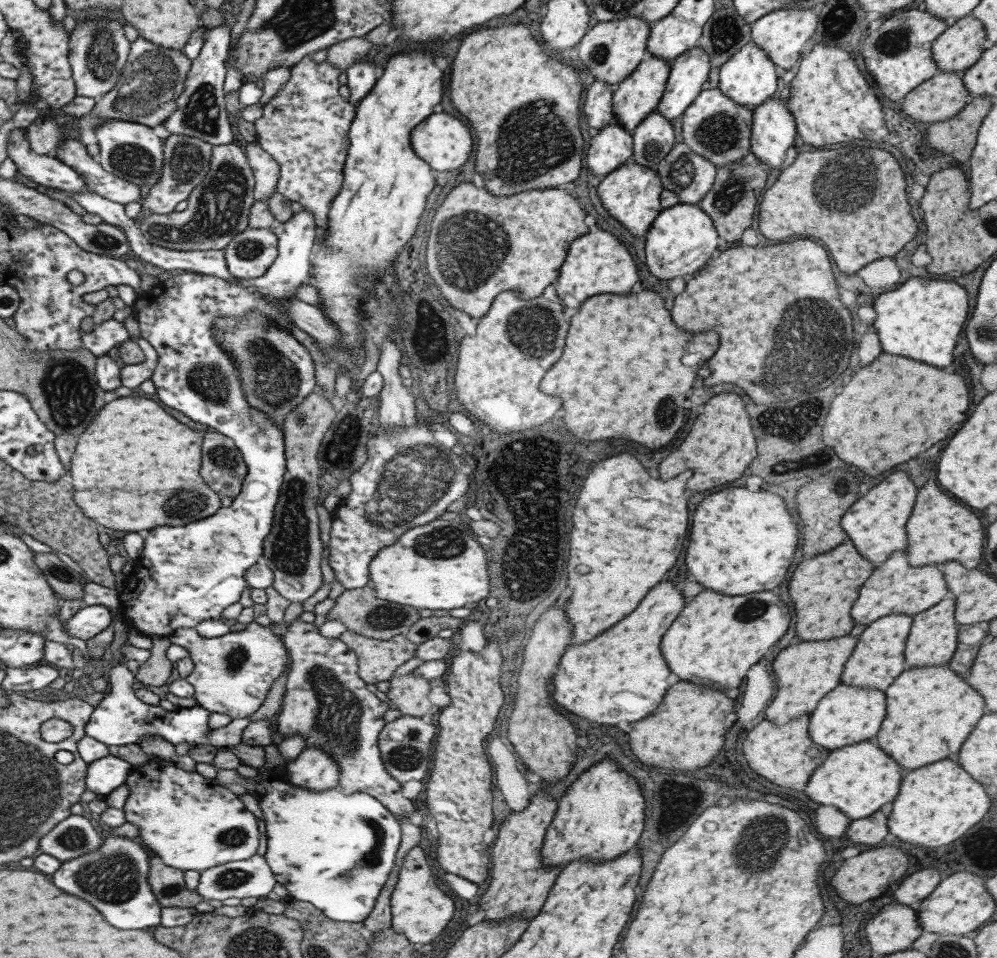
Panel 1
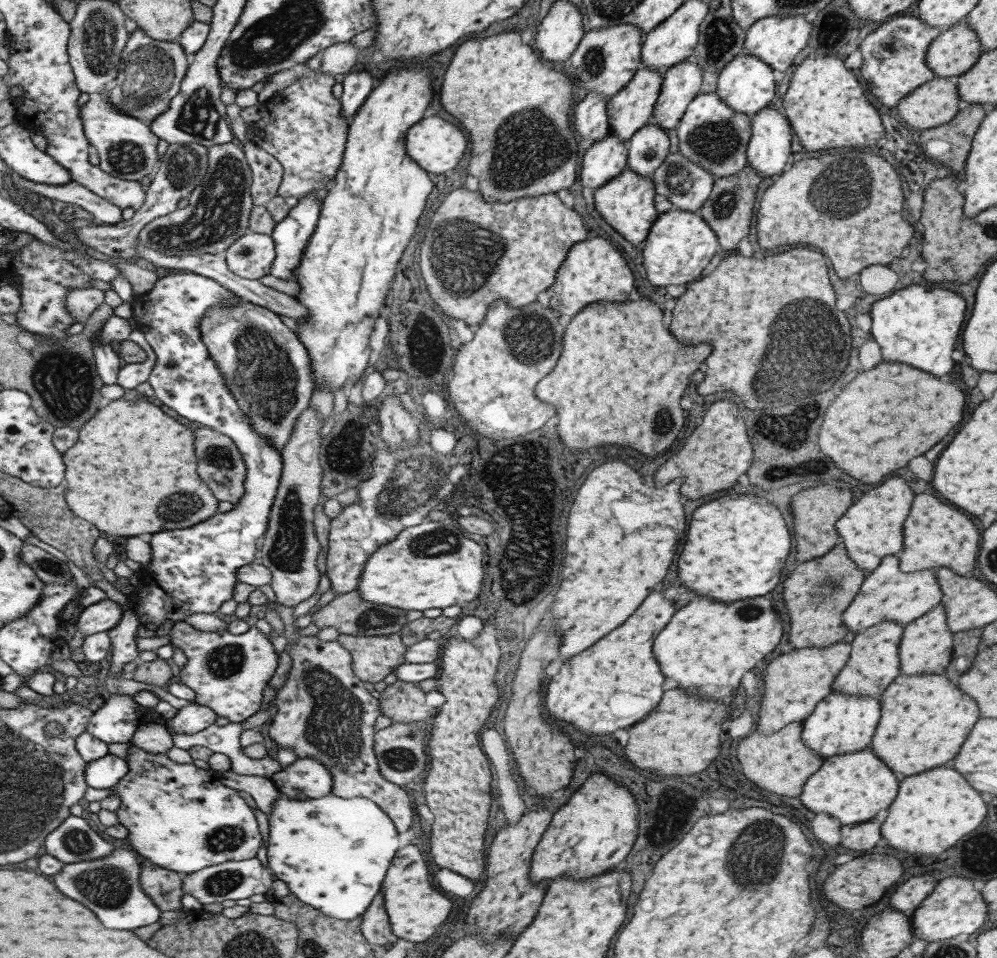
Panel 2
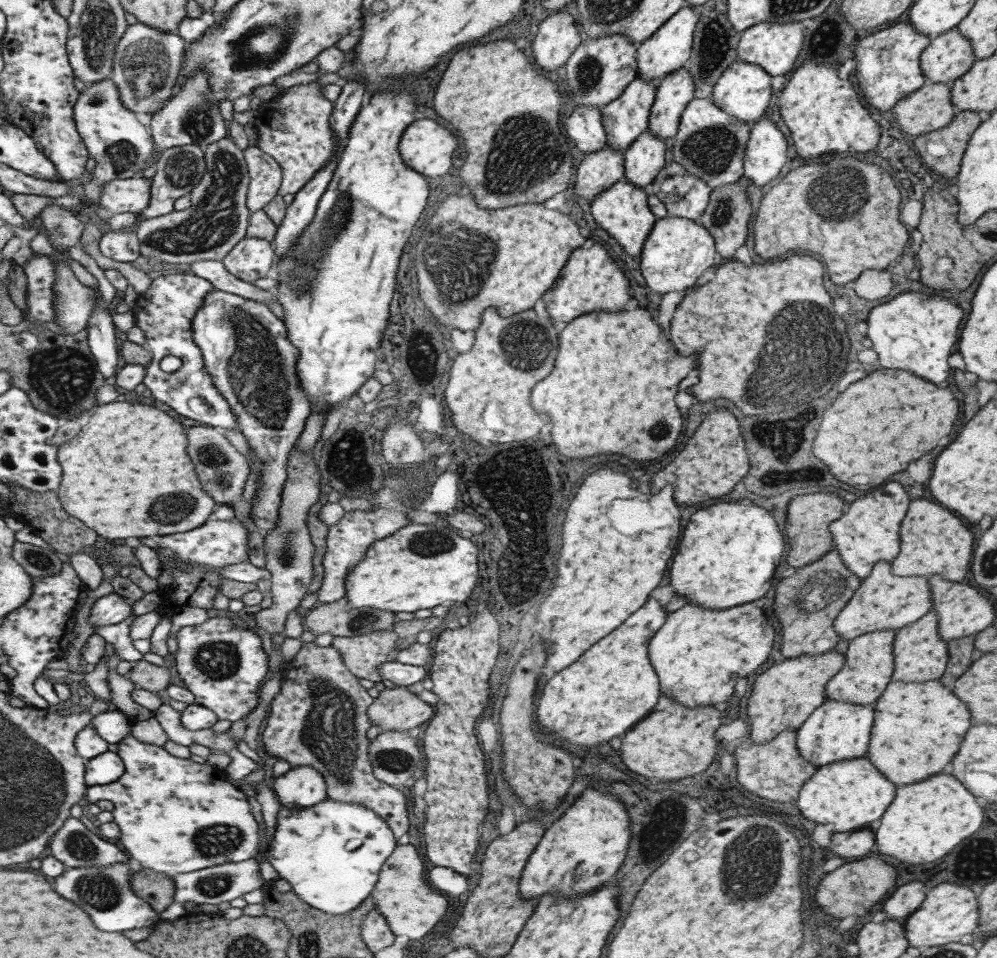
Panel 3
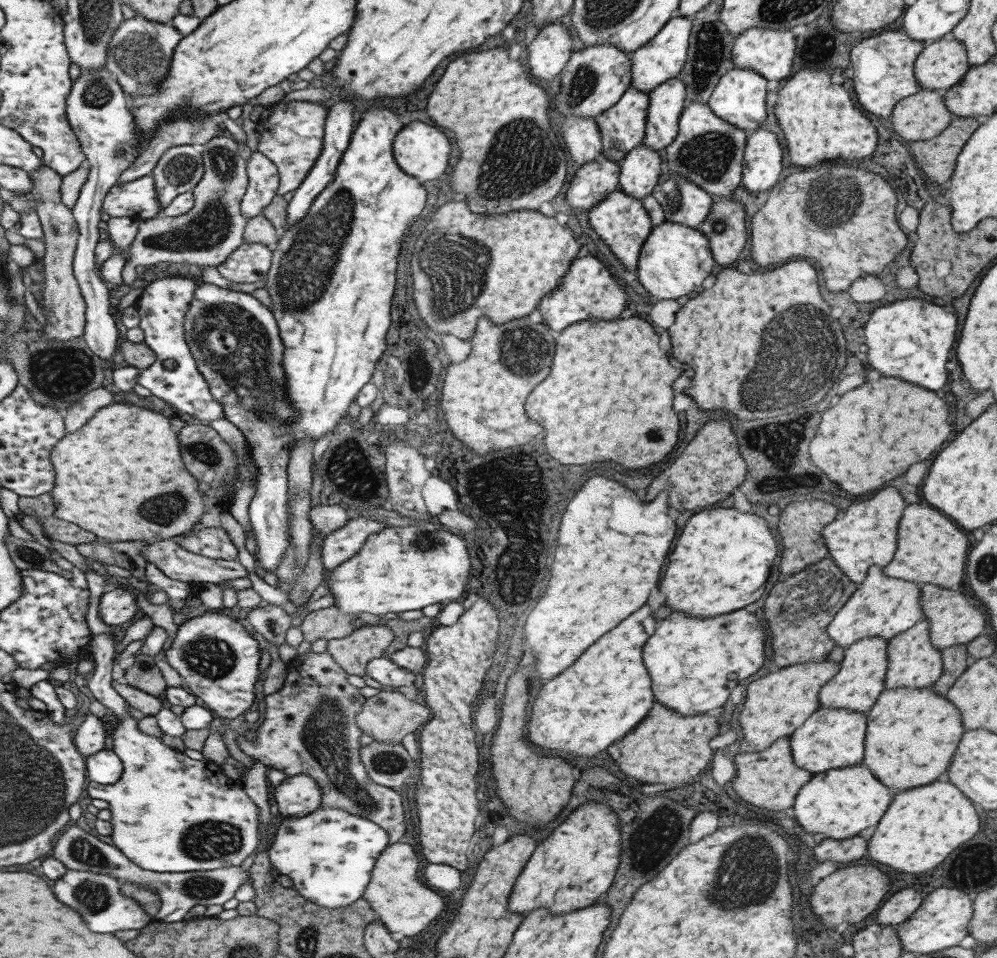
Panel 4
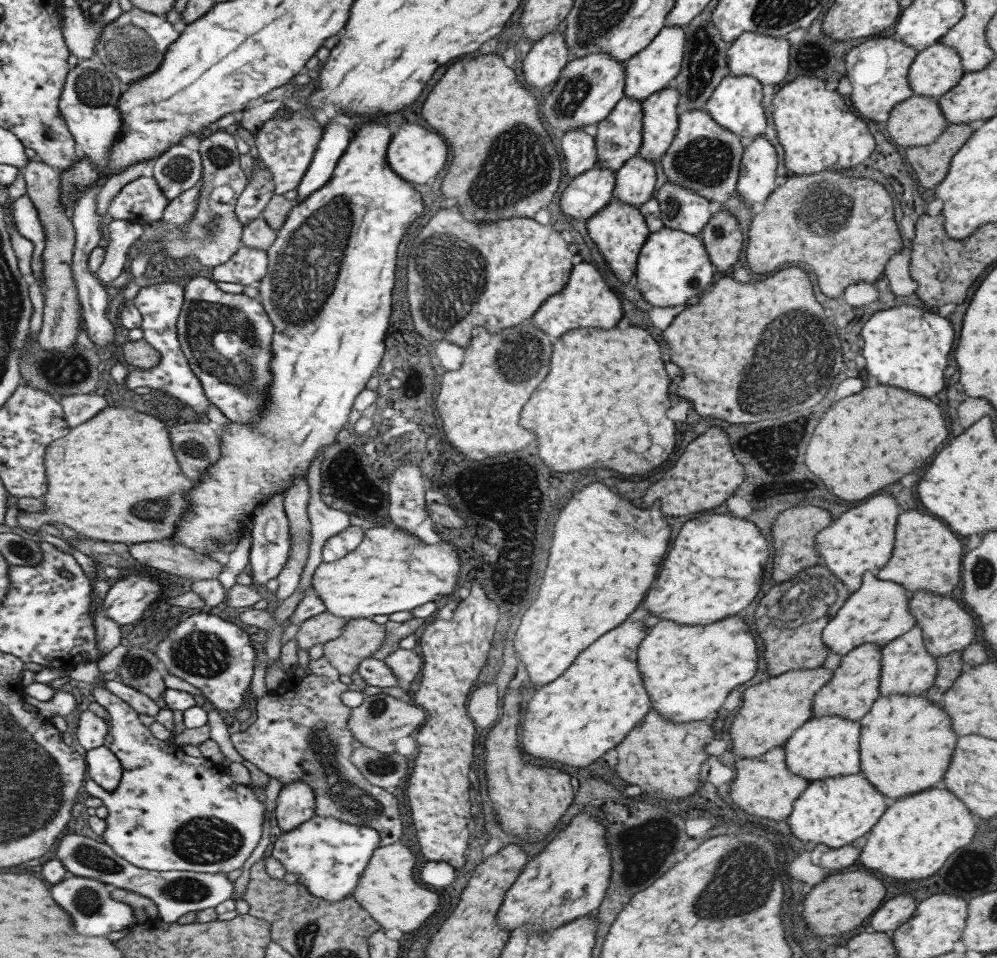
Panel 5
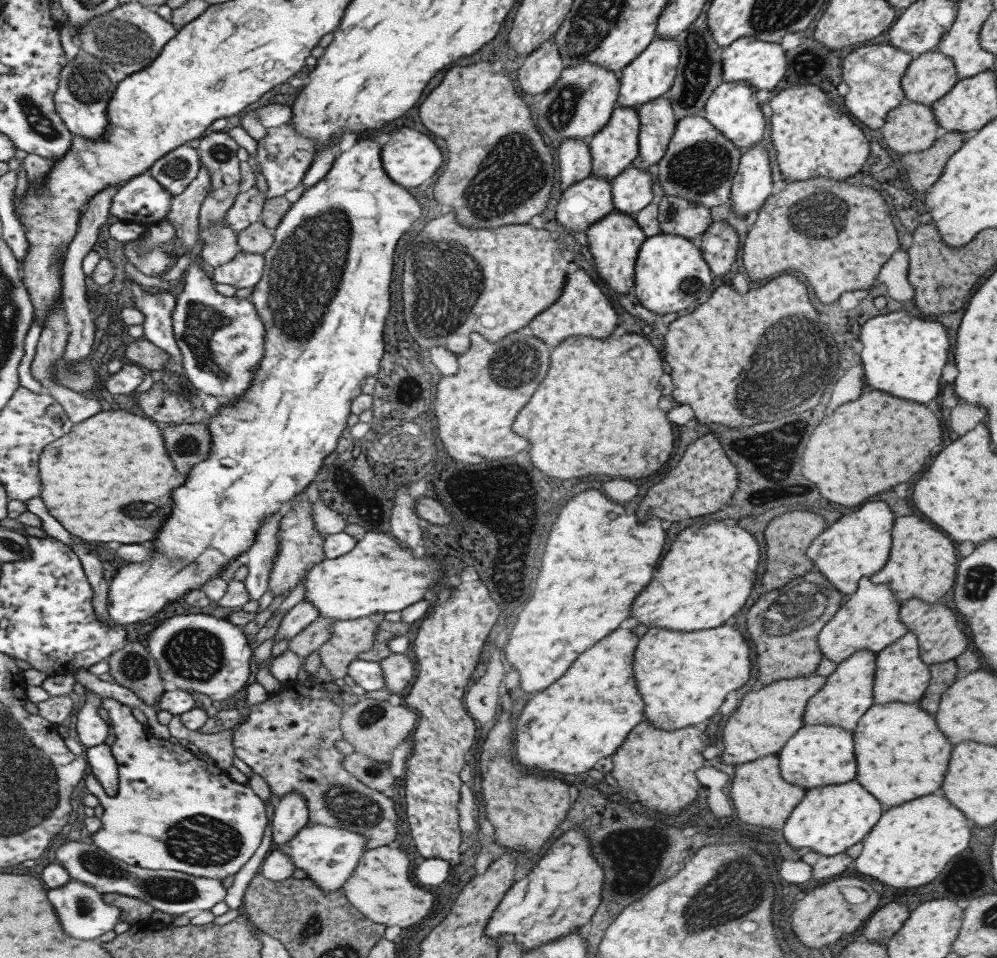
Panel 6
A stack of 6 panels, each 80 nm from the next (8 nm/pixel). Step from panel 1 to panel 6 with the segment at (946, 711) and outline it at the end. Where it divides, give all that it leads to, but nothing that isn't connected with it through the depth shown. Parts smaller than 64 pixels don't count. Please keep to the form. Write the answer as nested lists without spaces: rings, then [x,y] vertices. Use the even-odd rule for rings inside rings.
[[[886,702],[885,704],[873,704],[871,705],[857,721],[856,727],[852,729],[853,737],[853,754],[856,762],[856,771],[854,780],[856,780],[873,798],[879,800],[881,808],[891,808],[891,806],[899,806],[907,800],[913,800],[913,798],[919,798],[919,796],[927,796],[931,792],[935,792],[939,786],[941,786],[941,780],[943,780],[943,774],[947,770],[947,758],[949,758],[949,752],[951,752],[951,746],[949,742],[945,740],[945,736],[935,728],[935,722],[933,718],[929,716],[928,712],[925,712],[922,708],[917,706],[916,702]]]

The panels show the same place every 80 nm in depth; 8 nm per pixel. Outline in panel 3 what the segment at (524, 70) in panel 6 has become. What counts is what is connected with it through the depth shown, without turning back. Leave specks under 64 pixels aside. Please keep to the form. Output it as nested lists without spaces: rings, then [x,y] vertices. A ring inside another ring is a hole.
[[[564,11],[549,13],[531,38],[531,54],[535,65],[543,72],[564,64],[579,46],[583,37],[575,27],[576,21]]]

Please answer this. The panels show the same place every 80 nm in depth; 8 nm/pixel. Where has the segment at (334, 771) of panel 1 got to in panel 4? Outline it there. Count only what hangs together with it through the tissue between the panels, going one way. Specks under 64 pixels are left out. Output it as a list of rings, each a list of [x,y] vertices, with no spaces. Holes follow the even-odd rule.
[[[306,774],[285,777],[274,788],[273,796],[281,817],[301,818],[321,806],[320,788]]]

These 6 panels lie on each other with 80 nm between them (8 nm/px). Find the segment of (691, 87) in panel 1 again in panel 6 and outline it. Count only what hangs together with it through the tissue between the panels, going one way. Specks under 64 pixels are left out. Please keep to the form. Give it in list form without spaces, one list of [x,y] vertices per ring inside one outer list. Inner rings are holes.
[[[654,98],[636,108],[638,116],[638,151],[632,166],[647,168],[665,152],[676,122],[668,98]]]

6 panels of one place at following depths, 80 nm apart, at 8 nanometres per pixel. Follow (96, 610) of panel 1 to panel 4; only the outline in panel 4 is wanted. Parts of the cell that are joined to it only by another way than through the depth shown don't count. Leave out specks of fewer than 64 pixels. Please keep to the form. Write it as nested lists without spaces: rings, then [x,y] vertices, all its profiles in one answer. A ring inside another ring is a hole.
[[[113,586],[106,589],[100,597],[98,616],[103,624],[117,626],[129,622],[137,614],[135,595],[131,589]]]

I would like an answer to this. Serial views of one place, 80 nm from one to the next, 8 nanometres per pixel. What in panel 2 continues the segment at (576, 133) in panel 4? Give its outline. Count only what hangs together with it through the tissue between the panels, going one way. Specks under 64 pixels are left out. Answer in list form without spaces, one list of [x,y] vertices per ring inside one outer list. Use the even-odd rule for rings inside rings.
[[[594,92],[586,94],[571,111],[574,121],[571,125],[581,142],[596,142],[610,132],[606,113],[607,99]]]

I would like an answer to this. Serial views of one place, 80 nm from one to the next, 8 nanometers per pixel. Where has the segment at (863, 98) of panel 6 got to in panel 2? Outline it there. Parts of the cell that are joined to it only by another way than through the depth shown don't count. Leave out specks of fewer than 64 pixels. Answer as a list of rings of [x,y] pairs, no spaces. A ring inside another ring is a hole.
[[[902,15],[888,18],[859,40],[861,65],[859,76],[865,88],[883,106],[895,106],[900,98],[934,77],[927,68],[925,53],[929,43],[939,36],[938,28],[926,26],[917,17]]]

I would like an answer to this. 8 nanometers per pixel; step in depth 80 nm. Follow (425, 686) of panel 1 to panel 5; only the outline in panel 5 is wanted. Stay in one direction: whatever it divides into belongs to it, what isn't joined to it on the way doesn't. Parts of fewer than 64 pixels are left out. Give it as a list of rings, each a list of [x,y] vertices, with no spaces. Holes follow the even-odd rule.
[[[378,693],[363,697],[360,705],[350,708],[346,723],[352,737],[362,746],[374,748],[377,751],[391,754],[395,740],[411,734],[425,720],[425,711],[411,702],[395,699],[390,695]]]

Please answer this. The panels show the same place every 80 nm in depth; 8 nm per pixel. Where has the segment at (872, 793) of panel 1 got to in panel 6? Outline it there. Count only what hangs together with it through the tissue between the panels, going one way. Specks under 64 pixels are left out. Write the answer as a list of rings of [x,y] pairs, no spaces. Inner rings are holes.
[[[850,780],[843,784],[816,786],[805,790],[803,798],[796,804],[785,824],[781,827],[781,832],[785,842],[793,848],[807,847],[821,856],[833,856],[861,841],[878,821],[881,813],[881,805],[877,800],[873,800],[873,796],[869,796],[869,793],[856,780]]]

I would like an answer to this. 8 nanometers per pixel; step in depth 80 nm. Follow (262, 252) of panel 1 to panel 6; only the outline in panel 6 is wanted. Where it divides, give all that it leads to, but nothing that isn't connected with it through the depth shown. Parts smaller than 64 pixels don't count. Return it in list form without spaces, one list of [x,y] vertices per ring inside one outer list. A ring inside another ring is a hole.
[[[239,251],[229,262],[214,267],[211,272],[212,282],[229,284],[236,289],[251,289],[261,278],[263,265],[263,255]]]

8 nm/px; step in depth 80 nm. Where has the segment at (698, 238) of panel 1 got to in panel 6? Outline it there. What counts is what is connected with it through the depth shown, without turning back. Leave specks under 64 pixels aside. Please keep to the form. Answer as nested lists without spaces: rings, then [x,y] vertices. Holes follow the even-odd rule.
[[[659,233],[646,237],[641,243],[634,266],[633,294],[649,312],[668,314],[693,310],[693,302],[706,297],[711,290],[711,284],[712,272],[706,261],[701,258],[695,241]]]

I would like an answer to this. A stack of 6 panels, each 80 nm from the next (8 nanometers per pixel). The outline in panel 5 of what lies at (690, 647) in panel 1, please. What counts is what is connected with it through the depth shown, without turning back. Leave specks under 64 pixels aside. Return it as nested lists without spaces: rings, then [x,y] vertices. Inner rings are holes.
[[[727,616],[701,626],[661,620],[641,639],[636,667],[653,710],[671,722],[691,722],[715,712],[733,688],[755,674],[757,648],[741,617]]]

